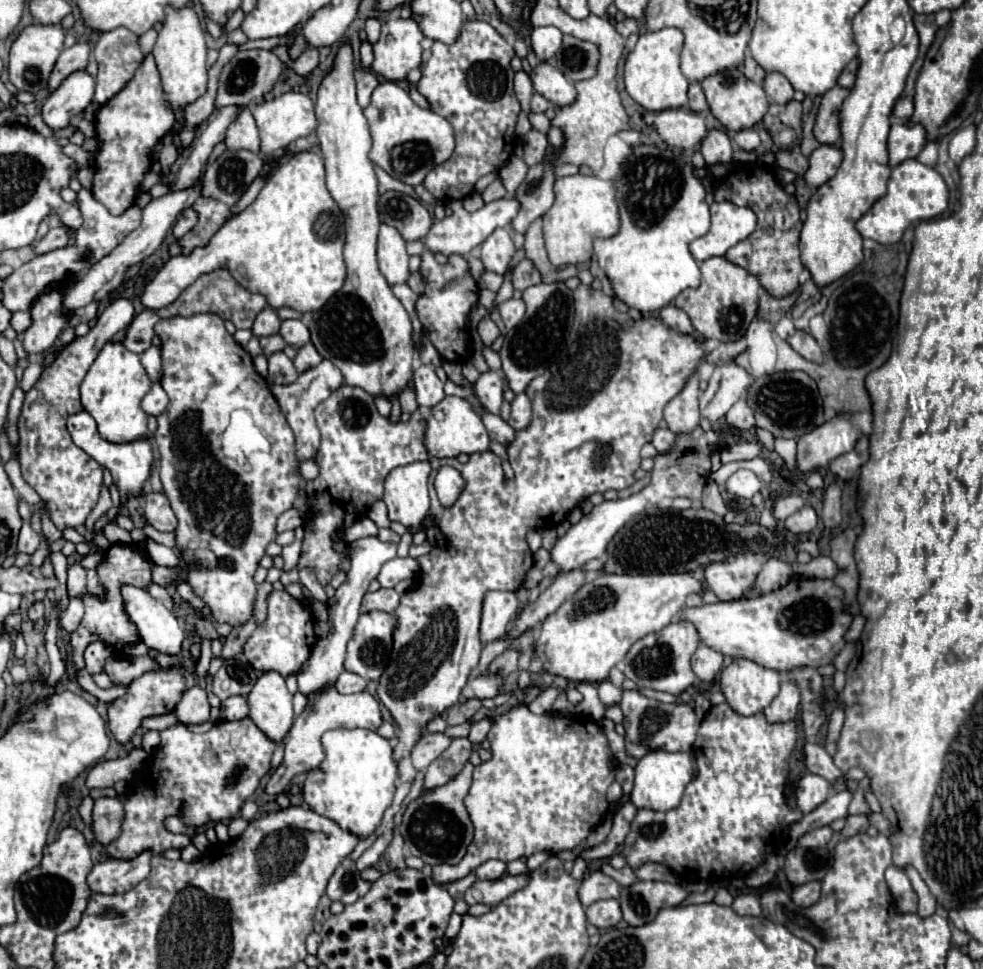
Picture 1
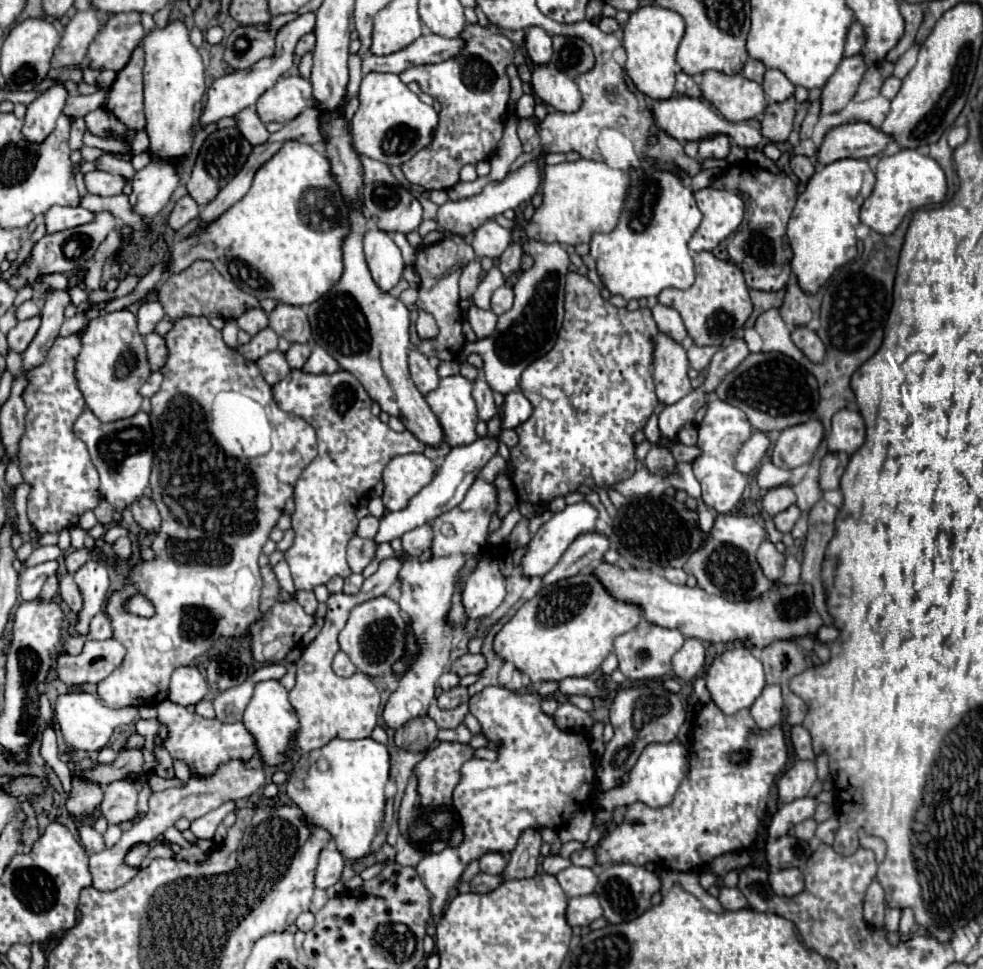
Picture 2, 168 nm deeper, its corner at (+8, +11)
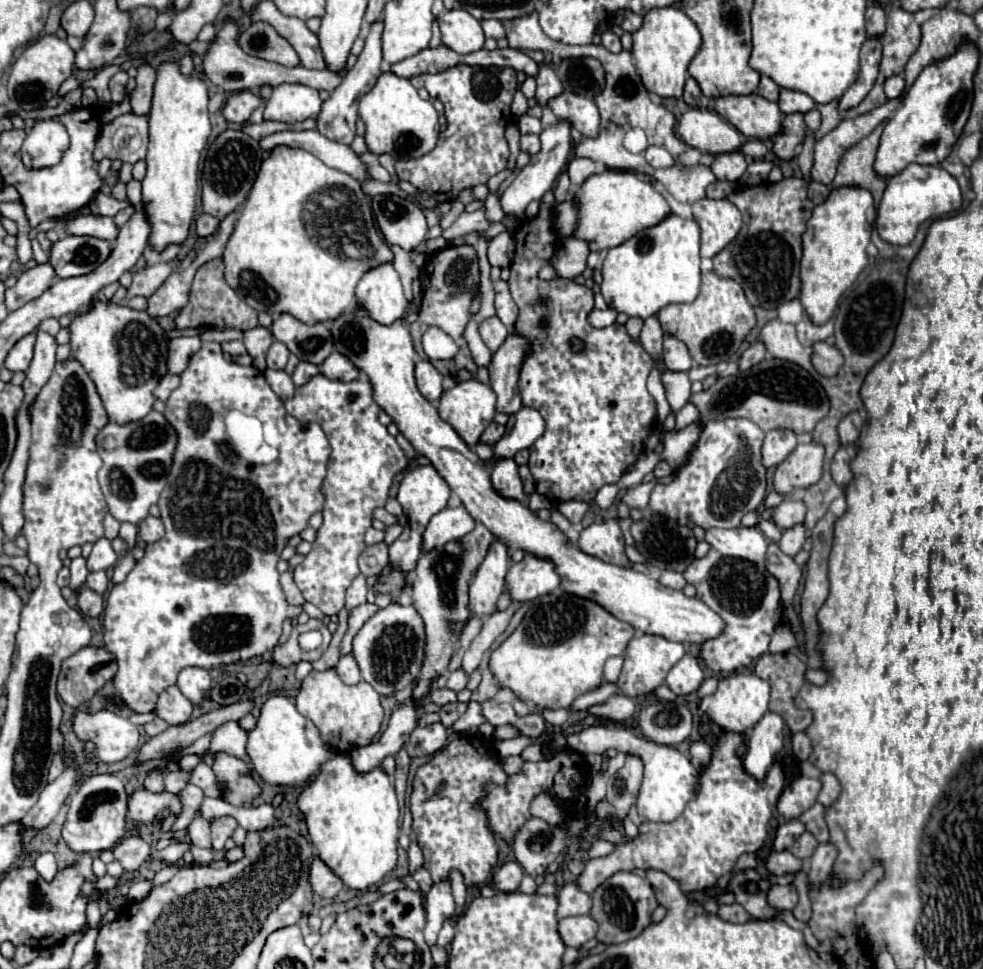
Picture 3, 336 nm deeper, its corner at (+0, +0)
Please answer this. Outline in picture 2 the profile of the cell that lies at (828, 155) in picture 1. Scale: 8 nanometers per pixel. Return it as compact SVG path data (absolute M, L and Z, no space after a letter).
M846 123L826 133L816 157L822 165L840 159L870 159L876 157L890 141L892 137L884 135L870 123Z

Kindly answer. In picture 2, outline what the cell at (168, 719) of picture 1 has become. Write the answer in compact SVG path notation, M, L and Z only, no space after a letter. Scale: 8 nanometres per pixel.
M72 691L72 693L66 693L66 695L58 697L54 719L60 725L62 739L68 747L82 749L82 751L90 753L90 751L104 749L118 725L128 725L134 719L138 719L138 709L132 707L132 705L130 707L120 707L120 709L110 709L90 693Z

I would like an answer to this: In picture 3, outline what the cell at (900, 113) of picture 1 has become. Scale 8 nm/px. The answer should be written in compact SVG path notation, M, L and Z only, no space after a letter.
M892 76L892 78L888 78L886 84L884 84L884 92L886 92L886 96L888 96L890 100L900 98L900 96L904 94L904 88L906 88L906 84L904 84L904 78L902 78L902 76Z

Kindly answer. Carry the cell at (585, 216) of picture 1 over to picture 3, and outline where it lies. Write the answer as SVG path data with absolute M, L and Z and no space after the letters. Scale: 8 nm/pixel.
M606 170L602 174L592 174L574 192L574 198L578 210L578 224L572 236L588 242L590 250L594 252L608 250L626 242L636 232L660 222L660 218L670 212L670 206L664 196L656 192L650 182L638 180L634 172Z

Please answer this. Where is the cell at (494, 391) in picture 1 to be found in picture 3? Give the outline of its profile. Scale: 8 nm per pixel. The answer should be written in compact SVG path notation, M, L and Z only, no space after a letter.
M490 422L488 428L482 434L482 440L488 442L488 444L494 444L496 440L502 438L502 434L504 434L504 426L502 424L496 424L496 422Z

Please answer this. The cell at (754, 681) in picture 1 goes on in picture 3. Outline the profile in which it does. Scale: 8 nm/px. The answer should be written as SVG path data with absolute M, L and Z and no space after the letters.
M752 670L734 672L718 682L718 690L712 696L706 696L700 704L700 708L724 730L740 732L744 734L750 730L766 712L768 712L768 700L770 700L770 686L766 680L756 676Z

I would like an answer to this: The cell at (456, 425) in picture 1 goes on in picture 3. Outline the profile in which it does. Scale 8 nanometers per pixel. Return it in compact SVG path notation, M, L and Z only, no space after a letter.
M472 378L446 390L440 398L438 412L440 418L448 422L470 448L474 448L482 436L482 420L486 428L496 414L496 396L490 386Z

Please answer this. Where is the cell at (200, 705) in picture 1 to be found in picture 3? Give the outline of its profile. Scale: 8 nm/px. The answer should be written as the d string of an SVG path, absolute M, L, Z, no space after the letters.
M184 668L178 674L178 684L180 692L194 704L194 706L202 706L202 702L206 700L206 696L210 694L212 688L212 680L208 670L204 668Z

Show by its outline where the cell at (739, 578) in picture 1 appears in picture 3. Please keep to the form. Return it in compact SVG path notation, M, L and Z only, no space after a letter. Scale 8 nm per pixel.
M740 526L730 530L712 528L706 530L706 540L712 544L710 552L692 562L692 566L684 572L684 578L688 584L696 586L696 596L724 618L726 628L720 638L702 644L700 656L714 672L736 672L748 668L768 650L770 638L782 614L780 588L776 578L764 566L768 540L758 526Z

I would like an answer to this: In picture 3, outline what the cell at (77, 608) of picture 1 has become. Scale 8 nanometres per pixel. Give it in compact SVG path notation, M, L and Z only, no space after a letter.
M82 586L76 596L78 596L78 608L82 610L84 616L88 616L88 618L98 618L100 616L100 612L104 608L102 596L88 590L88 586Z

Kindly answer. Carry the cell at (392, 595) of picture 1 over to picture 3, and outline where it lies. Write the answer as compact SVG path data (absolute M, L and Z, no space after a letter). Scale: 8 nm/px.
M360 574L360 576L352 582L352 586L346 590L346 608L352 610L352 608L364 604L364 602L366 602L366 592L368 592L368 588L366 588L366 578Z

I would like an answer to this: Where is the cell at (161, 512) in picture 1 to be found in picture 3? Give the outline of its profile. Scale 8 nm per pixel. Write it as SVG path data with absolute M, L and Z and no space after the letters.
M146 516L140 524L138 524L138 536L146 542L146 544L152 544L152 542L158 542L160 538L164 538L164 524L160 518L154 518L154 516Z

